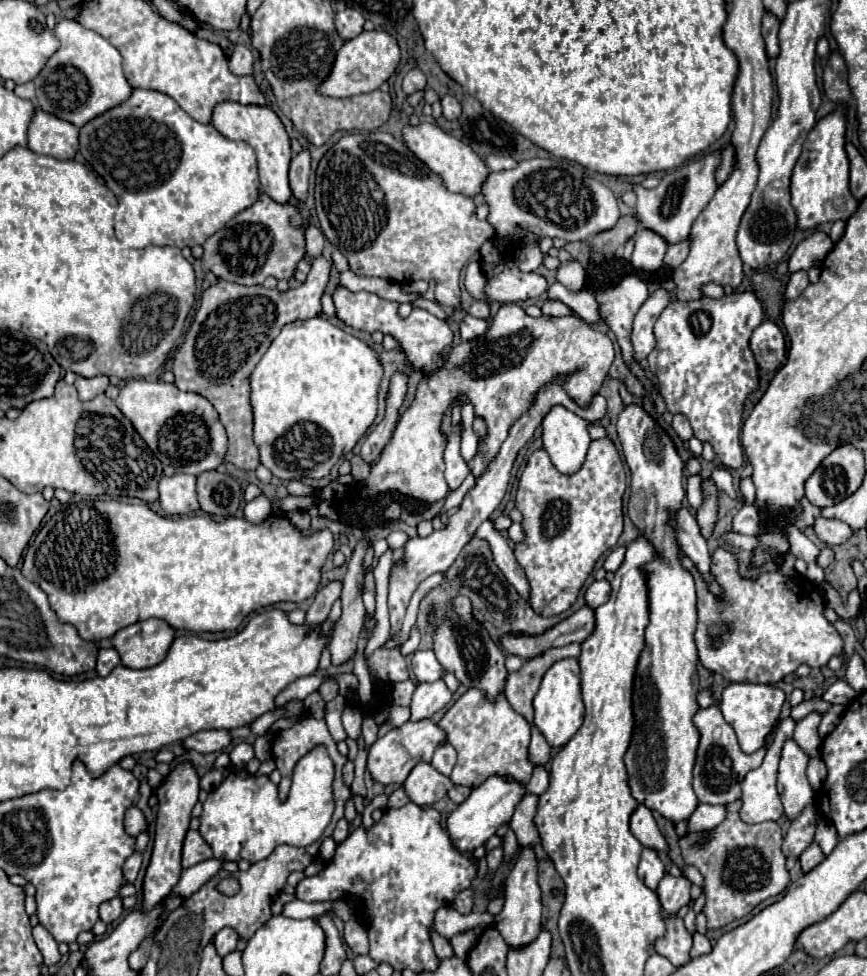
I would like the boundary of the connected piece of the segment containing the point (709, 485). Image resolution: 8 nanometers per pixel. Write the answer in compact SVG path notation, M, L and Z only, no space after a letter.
M703 478L701 480L701 492L703 492L703 504L699 506L697 514L695 514L695 520L701 528L701 536L703 538L709 538L715 530L715 524L717 524L717 514L719 514L719 500L717 500L717 486L713 482L713 478Z

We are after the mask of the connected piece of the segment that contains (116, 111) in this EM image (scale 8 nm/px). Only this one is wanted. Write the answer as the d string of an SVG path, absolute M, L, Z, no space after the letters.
M135 88L133 94L121 102L119 106L95 116L93 120L89 120L81 130L79 130L79 152L83 154L83 158L93 166L93 170L105 180L107 188L117 196L119 208L115 214L115 236L125 242L131 248L147 248L147 246L177 246L177 248L193 248L195 244L203 244L211 234L215 234L217 230L225 228L225 224L239 214L241 210L249 208L259 192L259 178L257 178L257 160L255 160L255 152L247 142L233 142L223 138L211 124L201 124L195 122L187 112L181 110L181 106L167 94L157 92L157 90L143 90L143 88Z

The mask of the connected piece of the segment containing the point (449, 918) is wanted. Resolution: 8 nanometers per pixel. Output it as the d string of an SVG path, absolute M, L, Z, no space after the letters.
M443 906L435 914L435 932L445 938L453 938L457 932L465 932L469 928L483 924L485 924L485 916L481 912L471 912L463 916L453 906Z

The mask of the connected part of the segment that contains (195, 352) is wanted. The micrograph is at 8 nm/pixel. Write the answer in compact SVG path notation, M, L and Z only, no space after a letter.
M319 256L313 260L307 280L299 288L287 292L263 286L243 286L217 278L217 282L203 292L193 324L173 356L175 386L201 394L213 404L229 436L225 462L231 462L241 470L253 472L261 464L259 448L253 442L249 376L285 324L321 314L321 296L329 284L329 272L331 260Z

